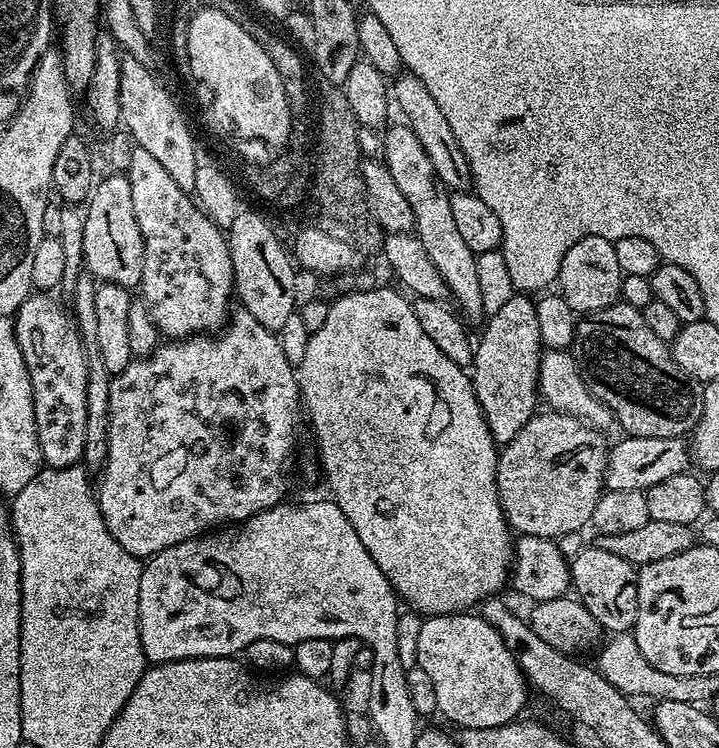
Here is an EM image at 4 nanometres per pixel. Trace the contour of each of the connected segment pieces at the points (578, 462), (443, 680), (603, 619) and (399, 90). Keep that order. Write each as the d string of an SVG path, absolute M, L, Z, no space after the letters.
M537 411L509 444L499 449L496 489L504 518L513 533L556 540L564 535L579 533L591 525L594 506L598 506L598 498L605 491L604 471L610 444L604 441L605 433L601 429L564 412L545 411Z
M461 610L446 616L429 616L424 620L422 631L418 634L418 658L416 659L419 671L424 671L424 676L428 679L428 684L432 687L432 696L436 699L436 708L452 724L457 724L457 729L465 728L497 728L503 724L513 723L521 715L520 711L524 708L524 703L528 700L529 685L524 679L524 672L520 669L520 663L514 658L512 651L506 646L506 642L498 634L490 622L486 622L479 614L469 614Z
M584 546L576 556L571 557L572 588L577 600L608 634L628 634L635 629L638 614L637 569L630 562L595 546Z
M401 74L391 81L390 96L400 107L403 123L408 125L410 130L414 130L414 134L418 134L418 142L422 142L422 150L426 150L431 164L434 166L434 174L440 179L441 185L445 189L452 192L466 192L473 187L472 171L470 170L470 162L466 162L466 154L462 154L462 146L458 146L458 138L454 138L454 130L450 130L450 122L446 122L442 110L438 107L438 102L434 102L434 98L430 95L430 90L426 90L426 86L422 86L422 82L417 76L411 74Z

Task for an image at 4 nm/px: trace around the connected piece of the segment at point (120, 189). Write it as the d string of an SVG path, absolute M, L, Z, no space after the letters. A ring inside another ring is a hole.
M109 174L97 183L88 197L89 213L86 219L84 265L97 281L117 284L129 290L135 289L142 278L144 243L142 230L138 230L138 218L134 214L134 198L130 194L127 175Z

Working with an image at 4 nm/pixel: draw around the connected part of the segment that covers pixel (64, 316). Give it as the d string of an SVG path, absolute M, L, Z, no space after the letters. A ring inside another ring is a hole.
M30 294L17 310L14 323L33 388L34 422L43 463L49 468L68 468L83 461L86 446L87 351L73 313L52 296Z

